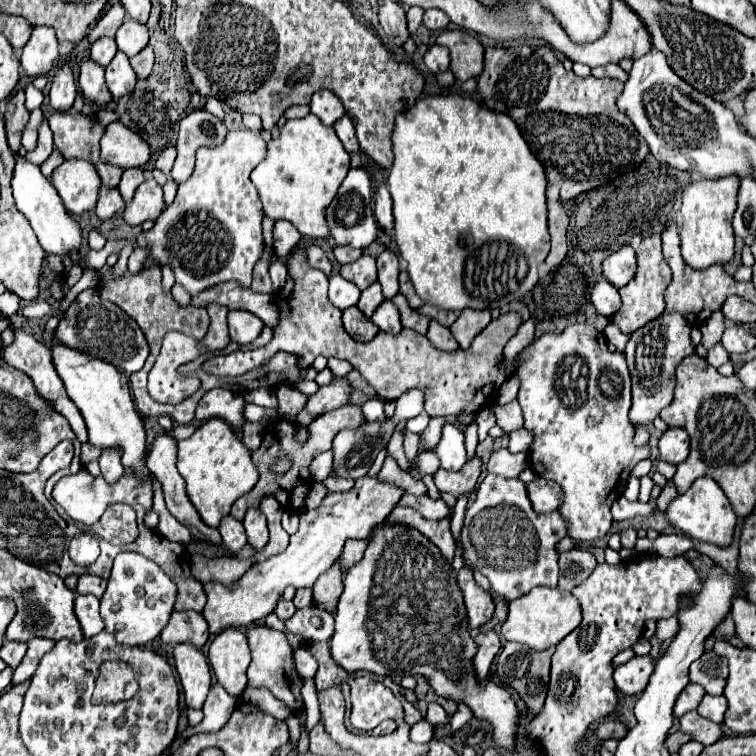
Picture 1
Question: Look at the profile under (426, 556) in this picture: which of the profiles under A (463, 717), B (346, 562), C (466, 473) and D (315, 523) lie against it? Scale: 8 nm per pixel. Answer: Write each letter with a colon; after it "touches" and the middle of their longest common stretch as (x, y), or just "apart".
A: touches (467, 706)
B: touches (358, 562)
C: apart
D: touches (373, 529)

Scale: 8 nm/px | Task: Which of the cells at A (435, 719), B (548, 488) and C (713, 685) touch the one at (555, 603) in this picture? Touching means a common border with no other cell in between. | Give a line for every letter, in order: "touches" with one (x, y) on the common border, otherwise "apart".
A: apart
B: apart
C: apart

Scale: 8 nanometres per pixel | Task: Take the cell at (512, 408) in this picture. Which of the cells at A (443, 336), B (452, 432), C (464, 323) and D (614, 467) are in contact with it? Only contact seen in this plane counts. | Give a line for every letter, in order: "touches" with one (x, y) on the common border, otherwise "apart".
A: apart
B: apart
C: apart
D: touches (521, 411)

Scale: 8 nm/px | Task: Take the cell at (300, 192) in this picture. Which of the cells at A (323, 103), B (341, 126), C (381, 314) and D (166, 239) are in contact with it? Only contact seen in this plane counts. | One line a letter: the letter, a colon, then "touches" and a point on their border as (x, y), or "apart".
A: touches (319, 120)
B: touches (340, 140)
C: apart
D: touches (252, 181)

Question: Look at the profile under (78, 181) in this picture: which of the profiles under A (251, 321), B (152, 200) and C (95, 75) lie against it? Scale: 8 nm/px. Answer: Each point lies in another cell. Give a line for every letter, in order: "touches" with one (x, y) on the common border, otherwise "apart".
A: apart
B: apart
C: apart

